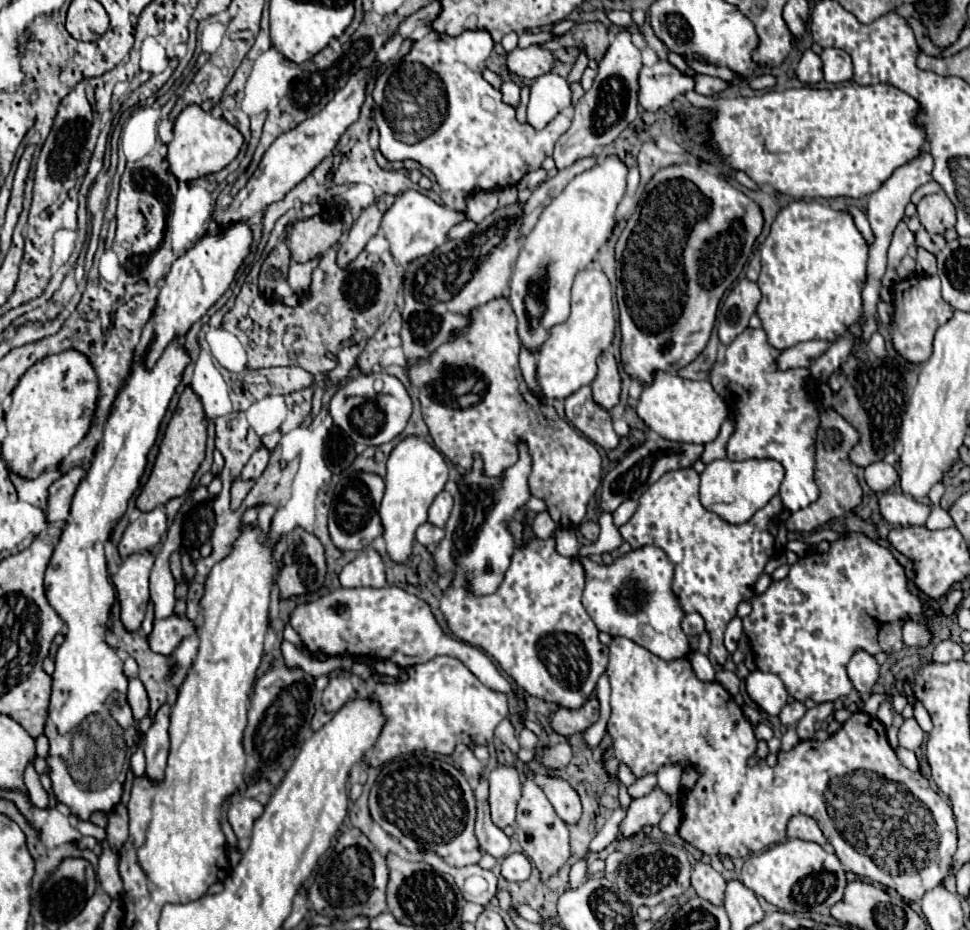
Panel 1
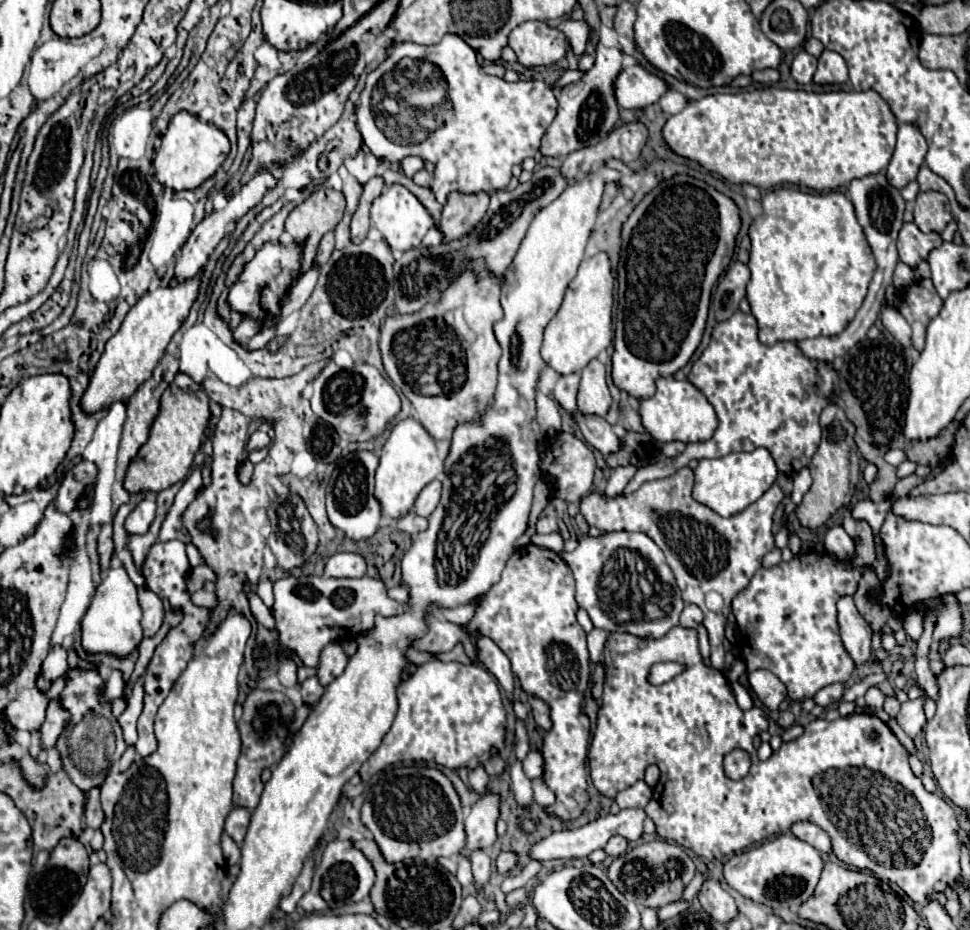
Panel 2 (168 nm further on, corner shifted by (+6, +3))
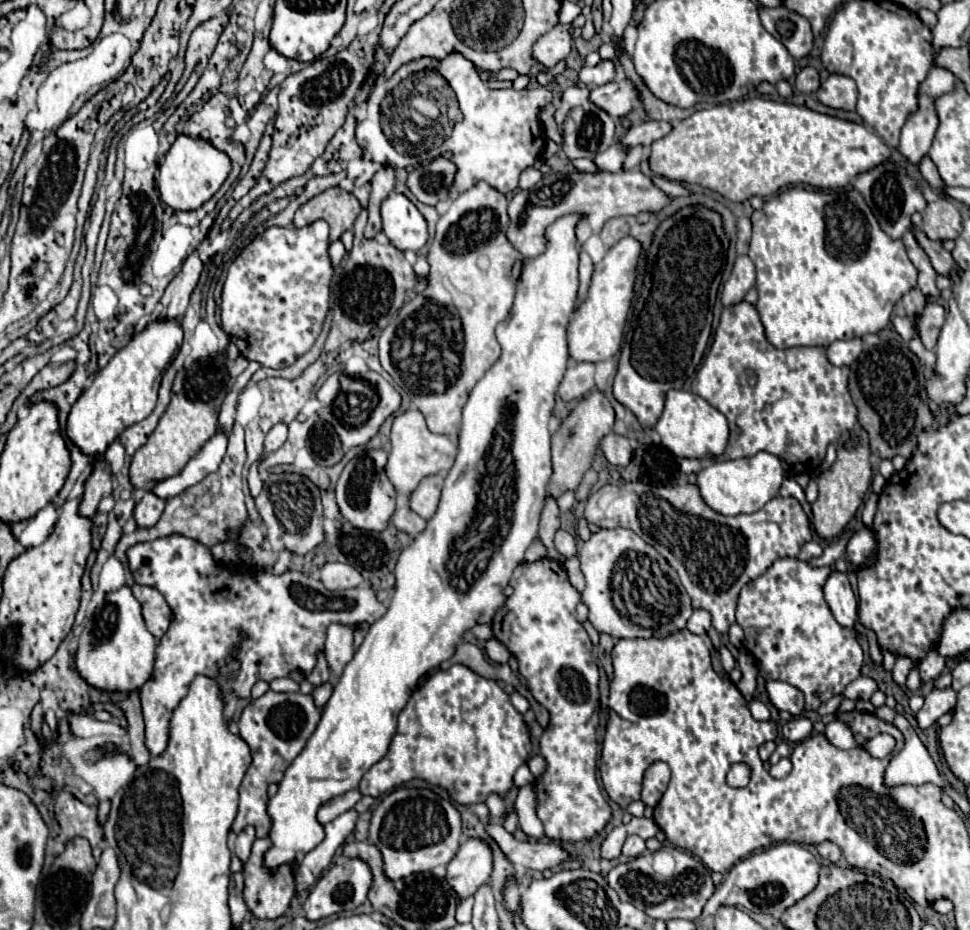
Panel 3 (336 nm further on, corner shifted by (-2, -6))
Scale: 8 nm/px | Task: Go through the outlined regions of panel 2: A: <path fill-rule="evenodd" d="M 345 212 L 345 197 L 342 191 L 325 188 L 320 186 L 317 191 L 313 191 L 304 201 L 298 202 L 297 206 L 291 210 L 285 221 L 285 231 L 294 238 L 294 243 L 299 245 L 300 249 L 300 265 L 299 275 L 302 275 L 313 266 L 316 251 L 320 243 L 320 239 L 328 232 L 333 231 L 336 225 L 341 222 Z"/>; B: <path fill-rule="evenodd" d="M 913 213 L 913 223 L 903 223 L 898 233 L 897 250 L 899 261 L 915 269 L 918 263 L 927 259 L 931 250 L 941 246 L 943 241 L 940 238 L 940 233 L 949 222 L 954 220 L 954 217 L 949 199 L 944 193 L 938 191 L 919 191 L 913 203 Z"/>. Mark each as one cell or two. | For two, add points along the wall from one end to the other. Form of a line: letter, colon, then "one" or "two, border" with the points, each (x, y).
A: one
B: two, border (912, 223), (921, 231), (935, 231), (939, 233)

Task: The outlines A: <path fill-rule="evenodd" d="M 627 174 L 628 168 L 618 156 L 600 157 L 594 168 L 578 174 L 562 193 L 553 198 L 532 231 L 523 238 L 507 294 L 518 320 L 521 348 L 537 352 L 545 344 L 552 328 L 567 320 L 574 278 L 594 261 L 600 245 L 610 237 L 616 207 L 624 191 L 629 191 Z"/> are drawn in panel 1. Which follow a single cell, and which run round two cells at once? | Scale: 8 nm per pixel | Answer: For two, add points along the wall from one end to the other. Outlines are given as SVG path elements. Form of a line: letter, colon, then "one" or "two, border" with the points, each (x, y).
A: one

